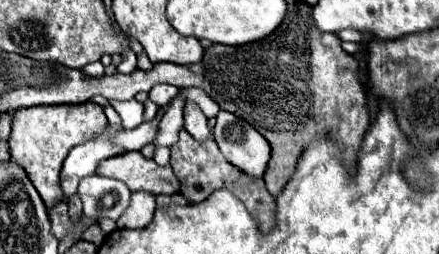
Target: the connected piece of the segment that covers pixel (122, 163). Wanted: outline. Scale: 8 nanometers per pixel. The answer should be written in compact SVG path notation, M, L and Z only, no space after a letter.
M130 151L126 155L102 161L98 165L98 175L120 179L130 187L130 191L142 189L154 195L180 193L180 181L172 173L172 167L160 167L154 159L146 159L140 151Z

